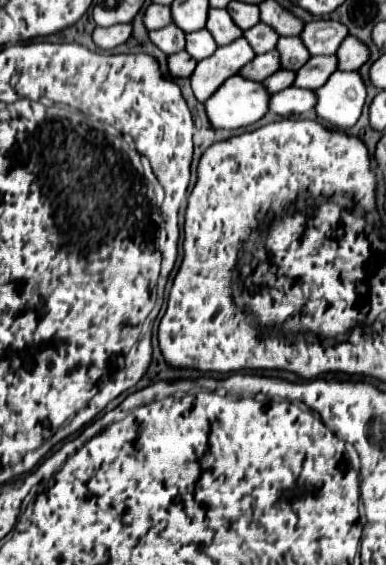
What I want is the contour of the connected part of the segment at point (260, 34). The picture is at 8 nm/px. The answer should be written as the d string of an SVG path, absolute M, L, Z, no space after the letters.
M259 22L251 30L247 30L243 36L249 40L255 54L265 54L265 52L273 50L279 40L279 34L275 34L275 30L271 30L271 26L267 26L263 22Z

